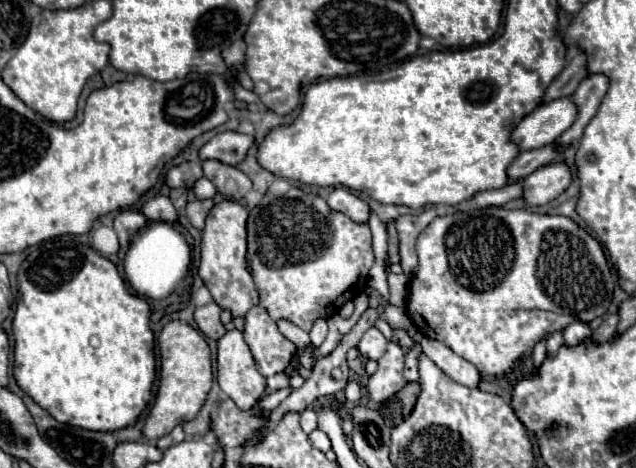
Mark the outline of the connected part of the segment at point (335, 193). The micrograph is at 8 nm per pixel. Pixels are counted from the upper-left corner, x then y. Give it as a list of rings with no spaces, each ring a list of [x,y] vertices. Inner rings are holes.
[[[335,187],[329,197],[327,197],[327,205],[333,211],[341,211],[347,217],[351,217],[357,223],[365,223],[367,215],[369,215],[369,205],[359,199],[357,195],[353,195],[347,187]]]

